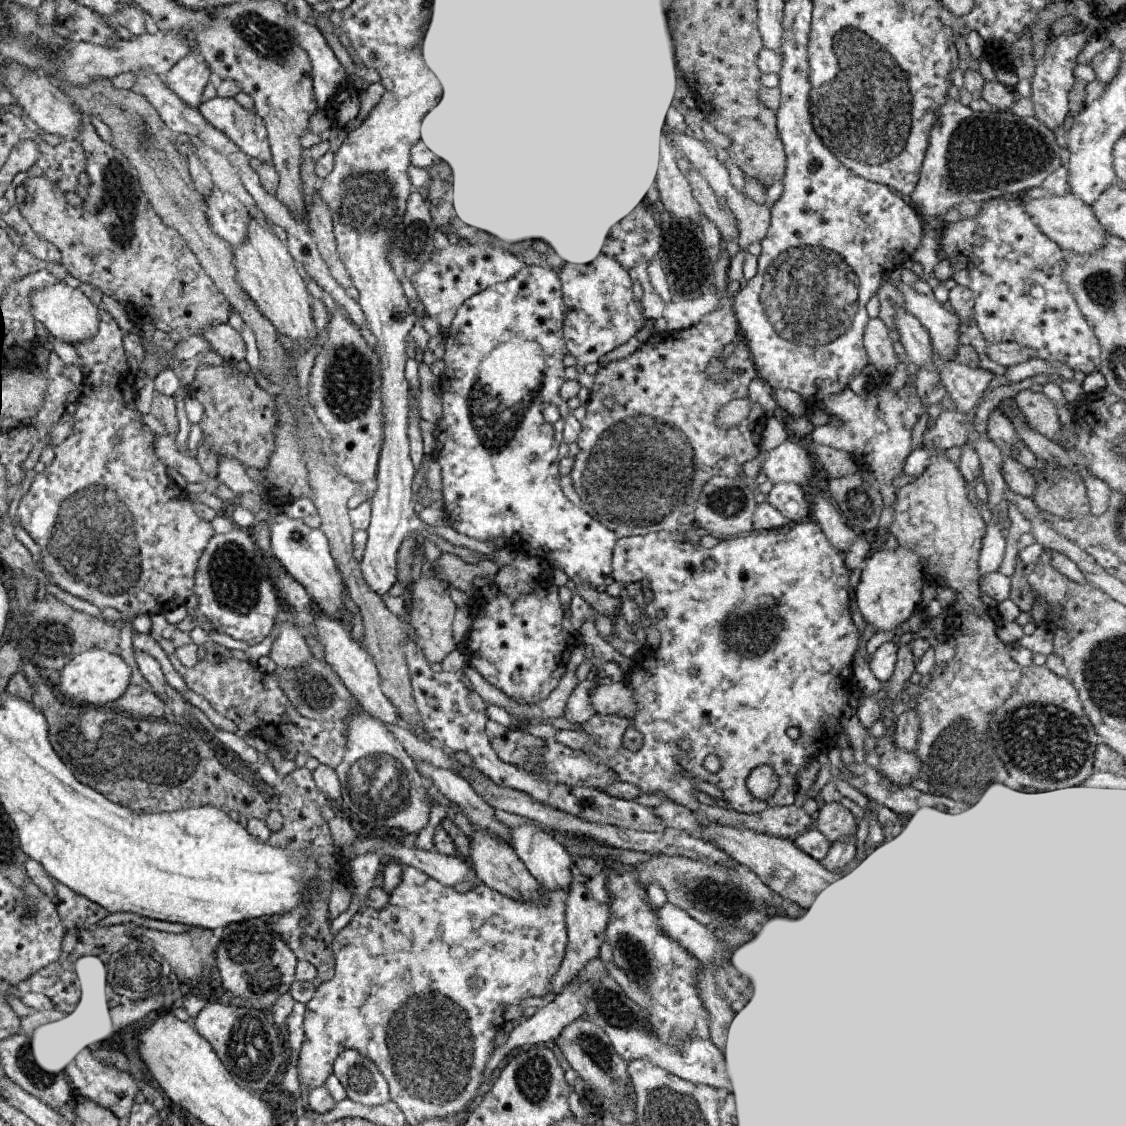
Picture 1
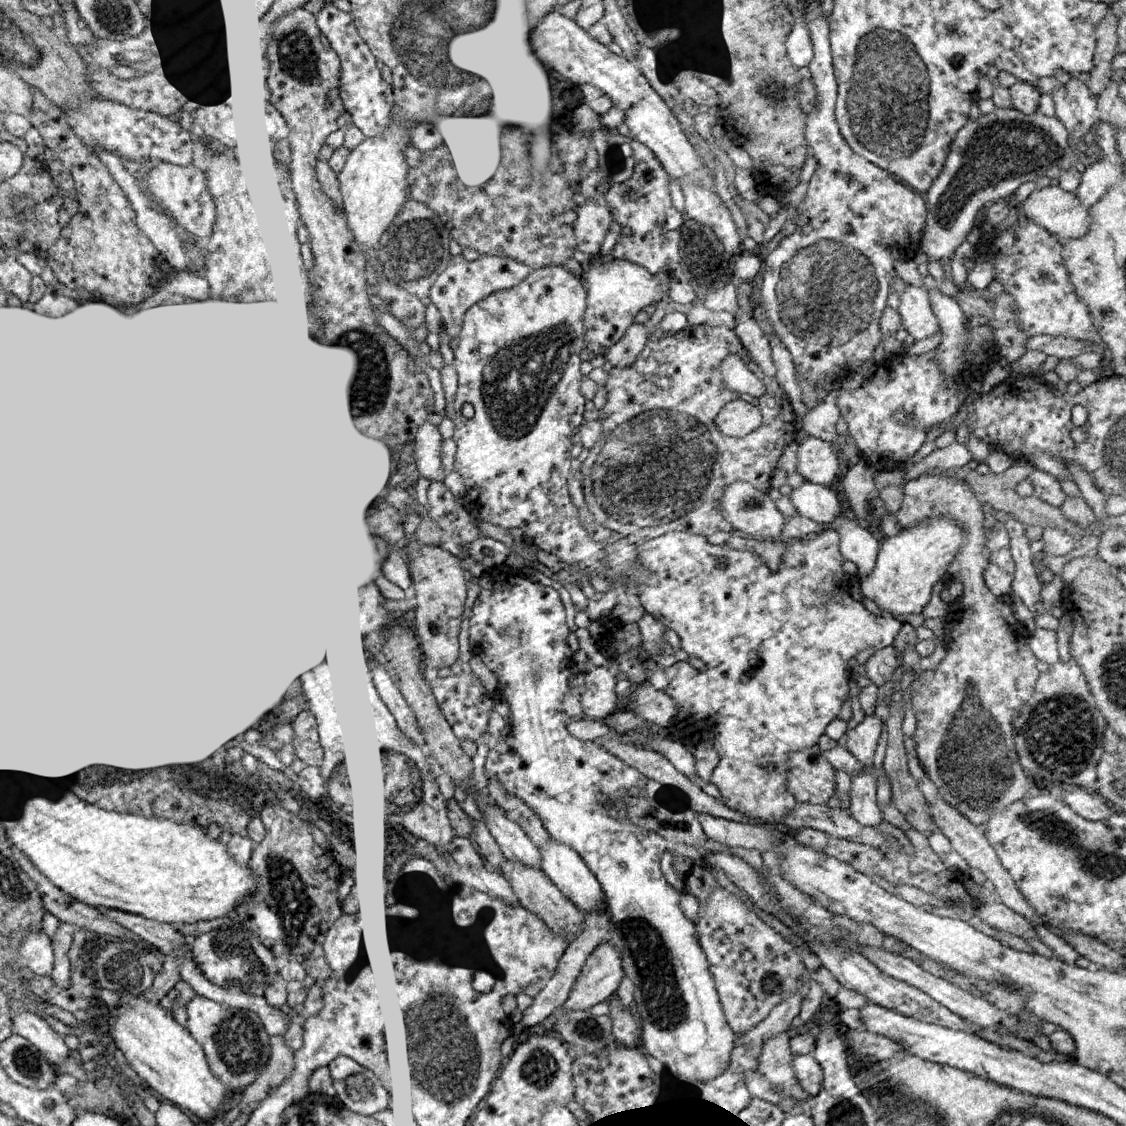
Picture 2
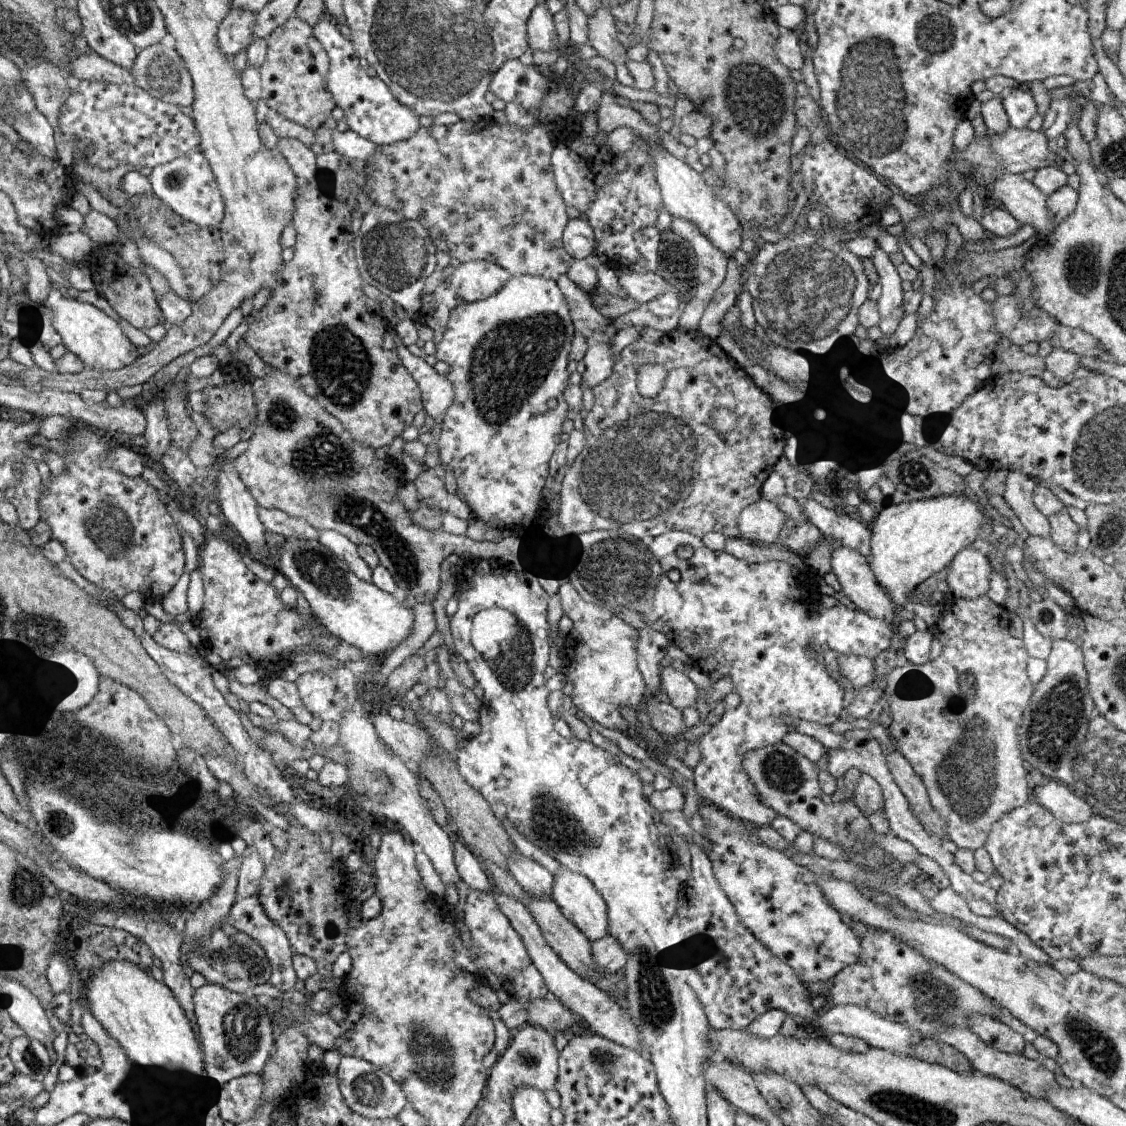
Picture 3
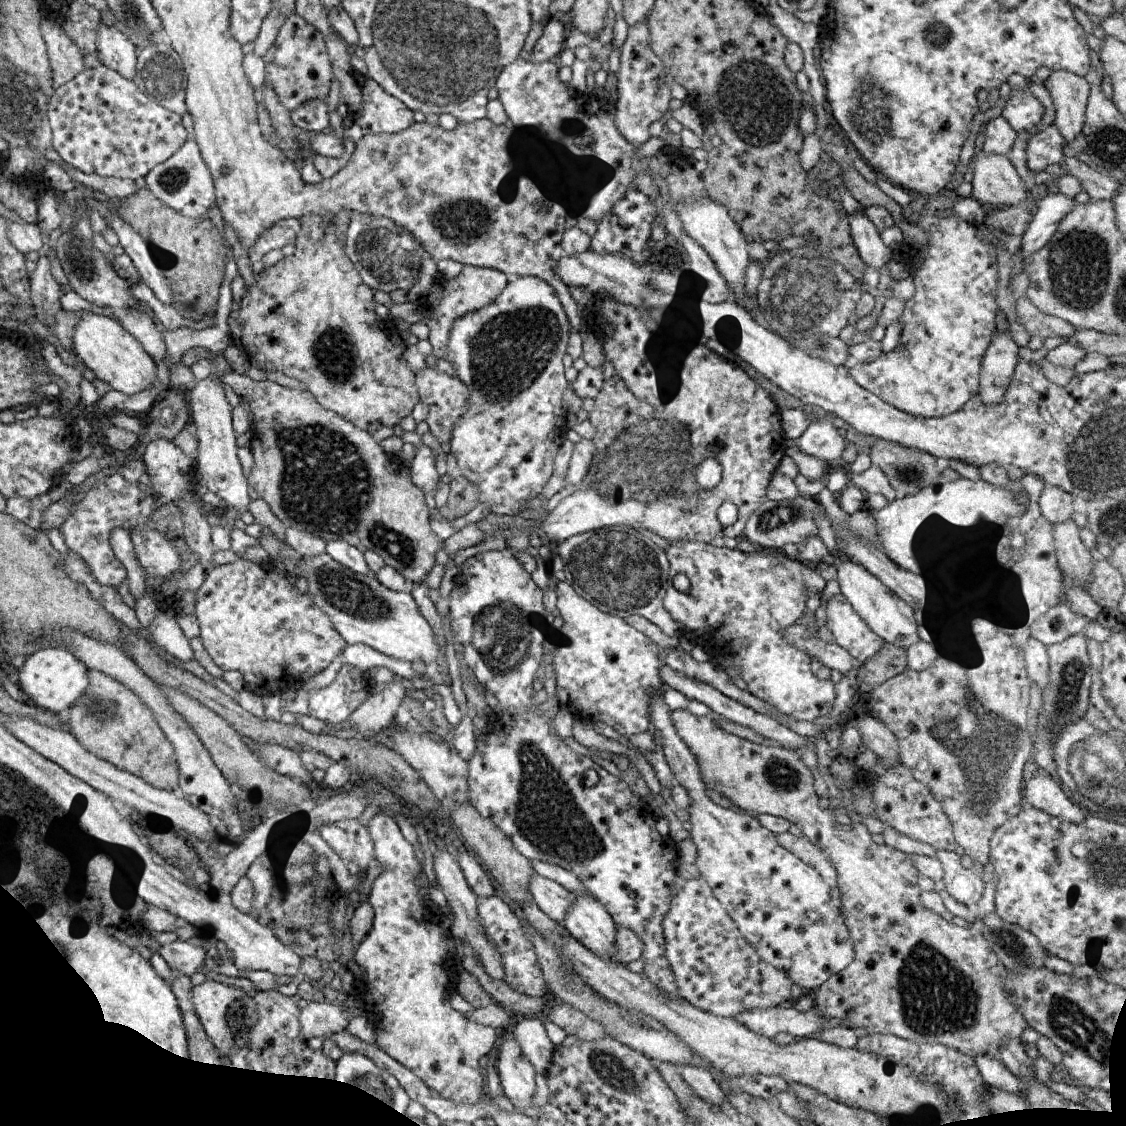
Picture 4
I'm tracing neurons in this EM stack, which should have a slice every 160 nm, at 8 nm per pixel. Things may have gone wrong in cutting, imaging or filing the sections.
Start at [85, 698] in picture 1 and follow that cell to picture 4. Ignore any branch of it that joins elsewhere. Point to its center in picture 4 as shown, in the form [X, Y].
[55, 678]

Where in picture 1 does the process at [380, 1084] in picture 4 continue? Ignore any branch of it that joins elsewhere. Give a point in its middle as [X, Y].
[363, 1081]

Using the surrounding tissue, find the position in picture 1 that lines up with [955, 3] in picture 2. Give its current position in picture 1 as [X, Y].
[939, 5]

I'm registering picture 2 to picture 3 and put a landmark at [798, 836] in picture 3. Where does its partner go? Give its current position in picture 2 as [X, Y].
[809, 834]

